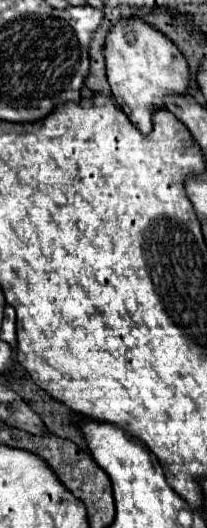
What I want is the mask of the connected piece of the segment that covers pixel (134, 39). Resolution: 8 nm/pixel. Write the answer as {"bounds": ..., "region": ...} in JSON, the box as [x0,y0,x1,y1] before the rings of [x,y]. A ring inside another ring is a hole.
{"bounds":[105,21,189,131],"region":[[[117,21],[105,37],[105,69],[111,93],[129,121],[141,131],[151,131],[151,115],[163,107],[163,97],[185,95],[189,81],[189,67],[181,51],[145,21]]]}

